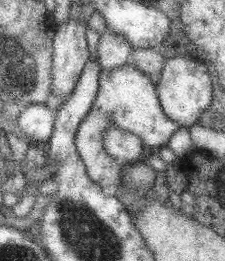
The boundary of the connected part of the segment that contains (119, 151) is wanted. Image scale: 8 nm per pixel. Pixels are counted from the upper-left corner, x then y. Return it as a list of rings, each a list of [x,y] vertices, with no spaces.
[[[116,125],[104,129],[104,147],[121,163],[143,162],[150,151],[140,138]]]

